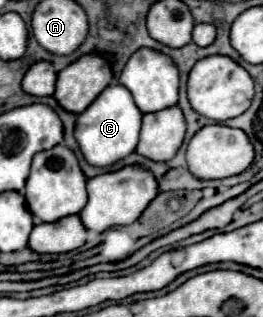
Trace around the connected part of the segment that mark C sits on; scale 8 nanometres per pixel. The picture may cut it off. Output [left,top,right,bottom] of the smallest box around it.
[75,83,143,167]

